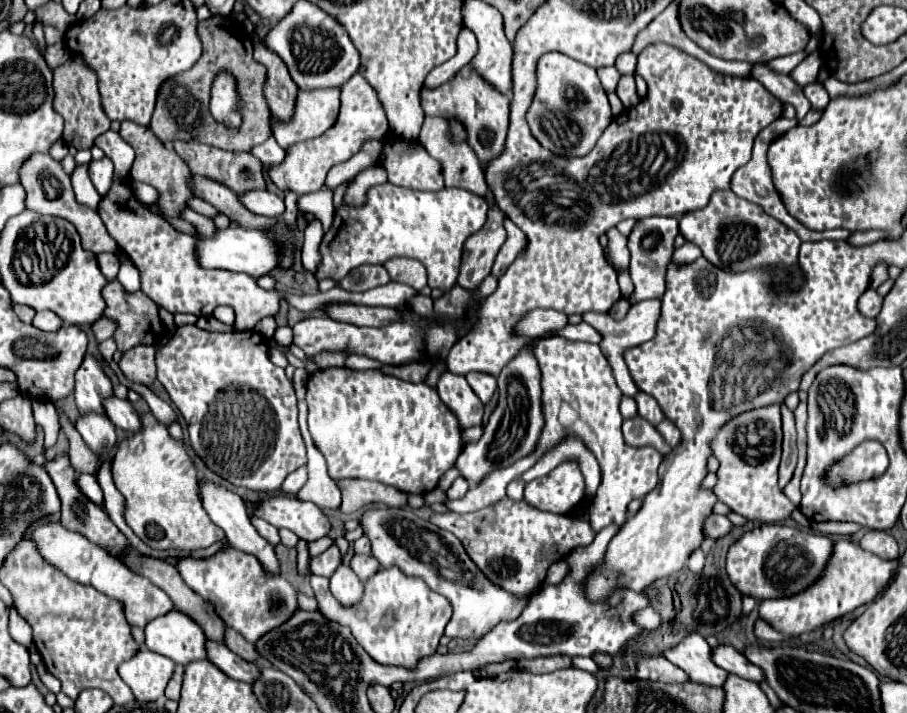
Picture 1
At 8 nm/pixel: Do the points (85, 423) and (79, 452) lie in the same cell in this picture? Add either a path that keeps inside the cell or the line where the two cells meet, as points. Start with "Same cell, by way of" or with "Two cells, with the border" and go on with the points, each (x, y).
Two cells, with the border (73, 422), (77, 433), (88, 445), (88, 448), (98, 455)

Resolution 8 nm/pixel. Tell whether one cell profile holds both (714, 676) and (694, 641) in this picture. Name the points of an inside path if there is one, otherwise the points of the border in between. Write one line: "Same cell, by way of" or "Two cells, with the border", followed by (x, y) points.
Same cell, by way of (703, 656)

